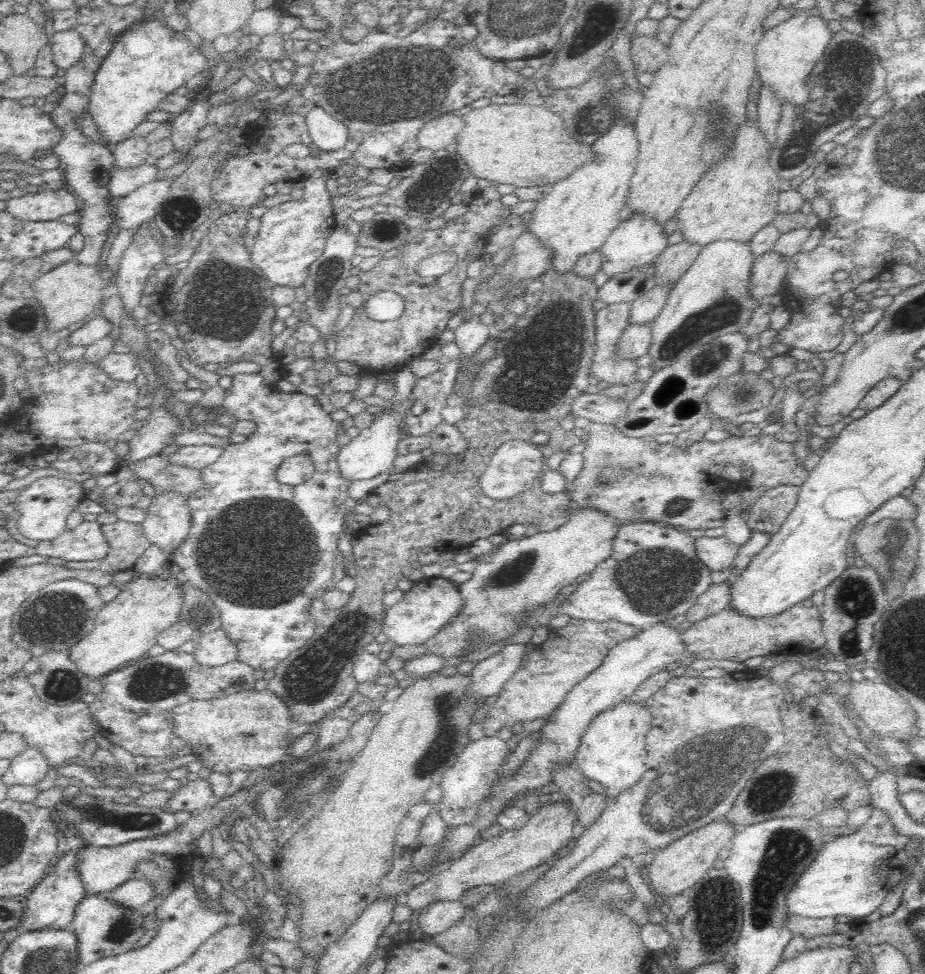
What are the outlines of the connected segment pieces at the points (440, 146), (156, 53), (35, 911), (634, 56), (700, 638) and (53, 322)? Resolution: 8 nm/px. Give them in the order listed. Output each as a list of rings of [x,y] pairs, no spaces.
[[[446,113],[438,118],[428,120],[419,130],[417,142],[420,149],[442,152],[455,144],[458,134],[465,127],[463,115]]]
[[[150,15],[147,21],[142,21],[129,28],[126,34],[122,33],[98,69],[86,110],[92,117],[96,131],[101,137],[98,142],[99,146],[112,148],[128,140],[133,135],[132,130],[146,121],[151,112],[158,110],[158,104],[164,98],[176,92],[180,86],[185,86],[190,78],[203,72],[208,63],[206,57],[186,39],[184,32],[170,31],[156,19],[156,15]]]
[[[68,851],[59,858],[56,869],[49,876],[42,879],[24,900],[25,914],[21,924],[16,928],[18,934],[42,929],[73,930],[76,907],[85,897],[84,887],[78,879],[78,871],[74,867],[76,851]]]
[[[635,34],[631,39],[629,55],[635,64],[637,73],[655,73],[669,59],[669,47],[660,42],[656,36]]]
[[[810,599],[789,608],[778,618],[766,620],[751,620],[739,616],[728,605],[716,616],[702,620],[700,624],[691,626],[681,634],[681,640],[686,653],[690,653],[695,660],[727,660],[744,663],[754,657],[766,658],[774,654],[800,655],[810,650],[822,650],[826,646],[823,634],[820,610],[814,607]]]
[[[72,258],[61,267],[47,272],[32,284],[33,298],[41,305],[46,319],[46,330],[50,333],[68,328],[70,331],[80,328],[104,304],[102,299],[101,269],[86,267]]]

